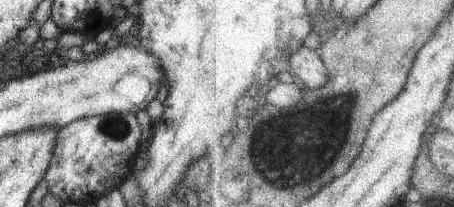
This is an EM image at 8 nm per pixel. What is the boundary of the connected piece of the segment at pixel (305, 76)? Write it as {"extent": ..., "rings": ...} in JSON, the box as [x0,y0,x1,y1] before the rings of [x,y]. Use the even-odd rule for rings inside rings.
{"extent":[292,45,331,89],"rings":[[[306,45],[292,58],[292,73],[298,75],[308,89],[318,89],[328,85],[331,80],[329,69],[324,58],[316,50]]]}

